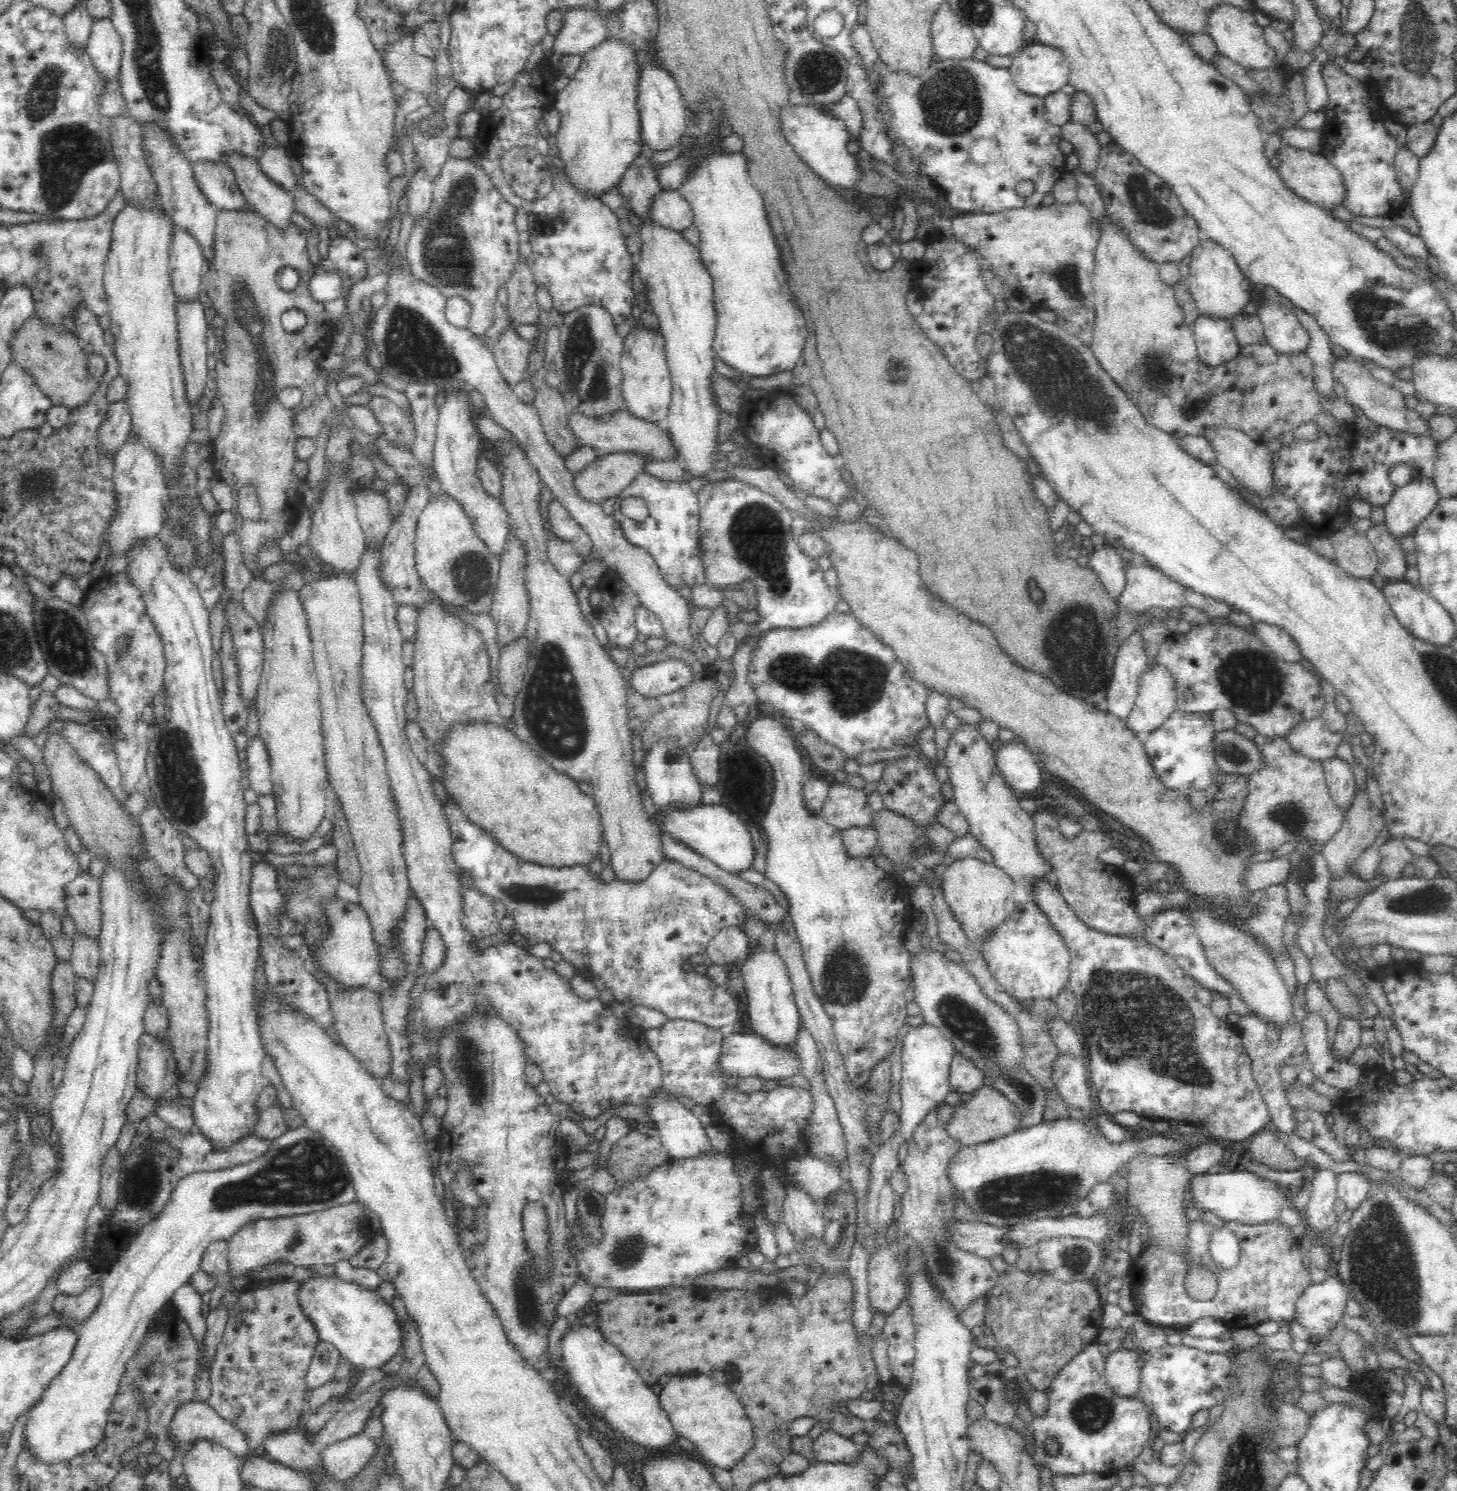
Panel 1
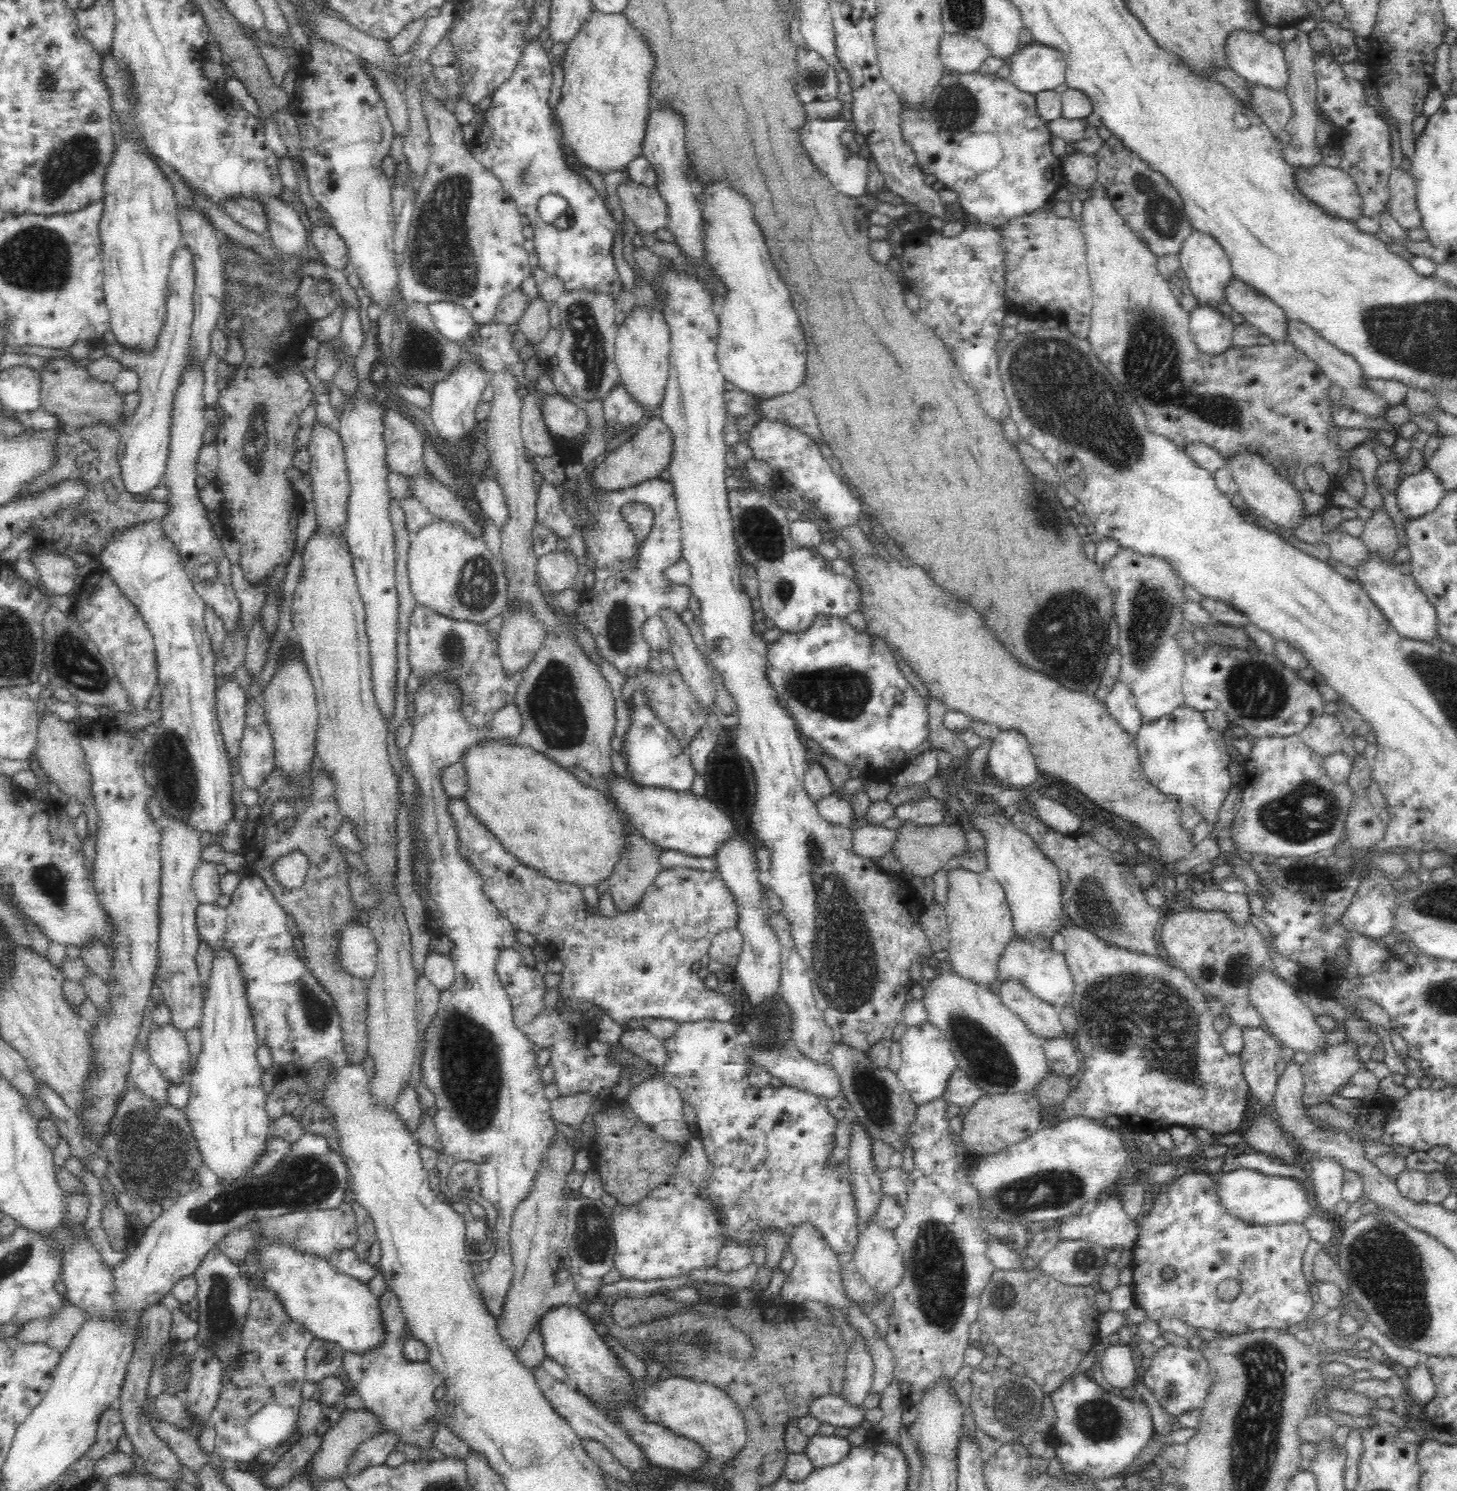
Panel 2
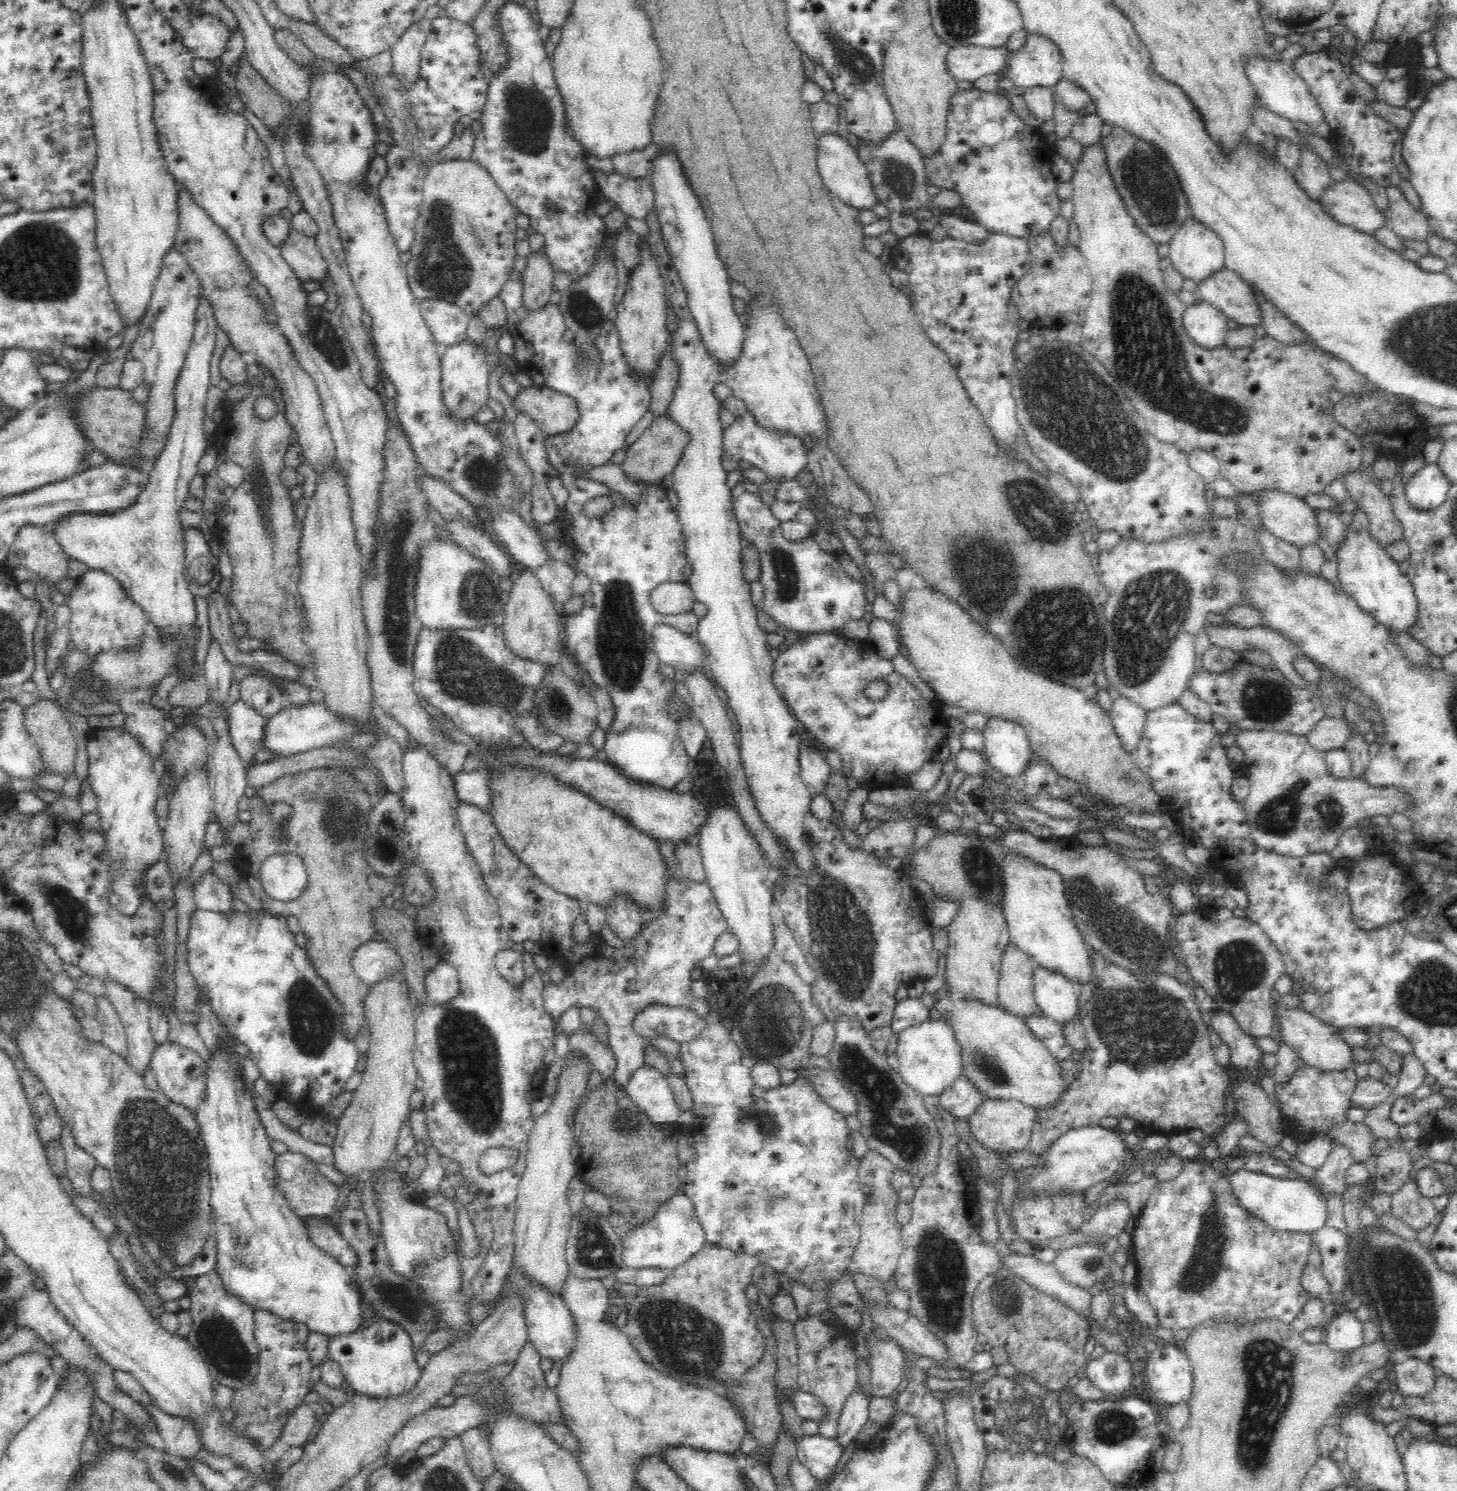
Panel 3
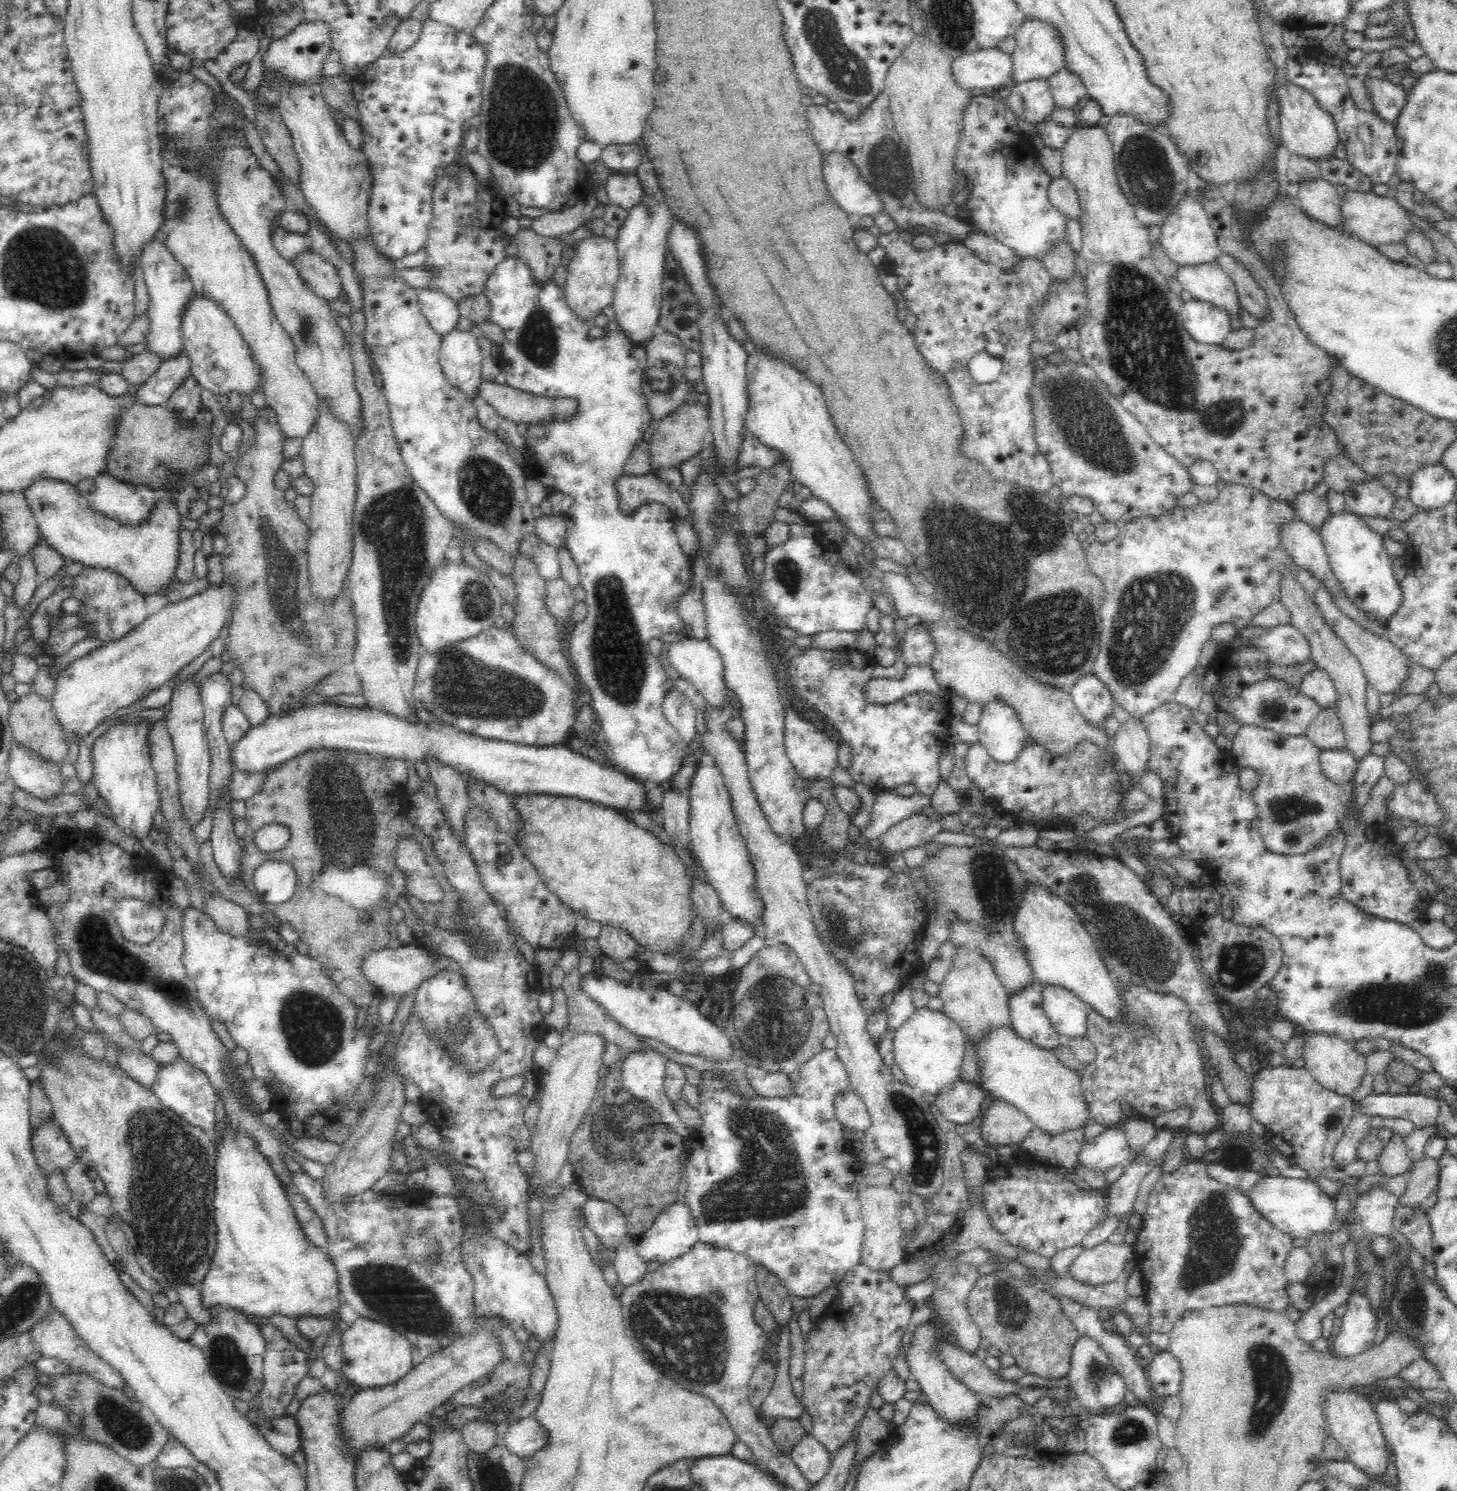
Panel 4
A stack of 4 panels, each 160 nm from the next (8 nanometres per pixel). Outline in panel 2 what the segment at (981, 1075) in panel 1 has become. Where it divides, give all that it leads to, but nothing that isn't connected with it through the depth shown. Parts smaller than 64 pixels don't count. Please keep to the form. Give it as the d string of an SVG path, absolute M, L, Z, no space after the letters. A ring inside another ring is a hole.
M957 1067L948 1080L943 1098L948 1103L957 1104L967 1109L973 1102L976 1102L983 1095L982 1088L978 1087L968 1077L968 1074Z

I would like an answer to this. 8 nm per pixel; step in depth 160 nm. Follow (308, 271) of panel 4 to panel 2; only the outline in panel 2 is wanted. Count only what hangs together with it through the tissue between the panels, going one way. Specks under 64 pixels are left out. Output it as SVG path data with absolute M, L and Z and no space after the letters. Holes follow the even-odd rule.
M260 195L257 201L263 206L267 220L266 232L277 250L285 254L298 254L302 248L307 248L308 234L292 204L280 200L278 195Z

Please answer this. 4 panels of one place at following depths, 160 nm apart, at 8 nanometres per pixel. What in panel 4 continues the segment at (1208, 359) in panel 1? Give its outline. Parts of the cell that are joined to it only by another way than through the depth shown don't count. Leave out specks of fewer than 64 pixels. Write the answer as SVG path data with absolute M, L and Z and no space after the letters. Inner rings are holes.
M1191 299L1183 303L1180 313L1188 334L1202 346L1222 345L1225 336L1232 330L1231 316L1210 302Z

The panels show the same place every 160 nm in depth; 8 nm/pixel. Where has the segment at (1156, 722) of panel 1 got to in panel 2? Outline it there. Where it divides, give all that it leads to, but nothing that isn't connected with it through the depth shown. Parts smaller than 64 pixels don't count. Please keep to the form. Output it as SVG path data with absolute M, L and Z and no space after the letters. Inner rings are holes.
M1124 547L1101 570L1101 578L1111 589L1120 616L1122 664L1119 676L1132 689L1141 724L1158 722L1184 704L1181 691L1183 649L1175 637L1184 629L1182 623L1185 620L1179 602L1186 599L1183 592L1185 584L1176 584L1174 571L1157 556L1144 556Z

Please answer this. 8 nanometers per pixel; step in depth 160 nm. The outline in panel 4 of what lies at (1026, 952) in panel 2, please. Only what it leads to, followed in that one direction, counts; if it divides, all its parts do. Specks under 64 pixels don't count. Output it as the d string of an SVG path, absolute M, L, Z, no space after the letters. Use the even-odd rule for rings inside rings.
M1045 984L1041 988L1044 1013L1056 1031L1065 1038L1085 1036L1086 1004L1062 985Z

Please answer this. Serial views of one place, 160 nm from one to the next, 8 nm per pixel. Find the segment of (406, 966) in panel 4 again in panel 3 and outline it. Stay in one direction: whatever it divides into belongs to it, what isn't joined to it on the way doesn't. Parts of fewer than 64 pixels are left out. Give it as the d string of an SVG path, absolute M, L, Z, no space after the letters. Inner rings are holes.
M376 939L362 942L352 952L352 967L356 977L367 985L387 977L390 971L403 970L404 964L396 955L396 950L387 941L377 942Z

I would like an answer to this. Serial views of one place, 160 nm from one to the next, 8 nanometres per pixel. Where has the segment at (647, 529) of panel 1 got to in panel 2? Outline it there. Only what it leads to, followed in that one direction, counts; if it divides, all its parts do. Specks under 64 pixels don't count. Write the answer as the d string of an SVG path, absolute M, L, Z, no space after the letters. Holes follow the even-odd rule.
M660 477L619 491L595 491L594 495L596 498L592 500L582 497L582 503L586 503L597 515L599 526L594 529L582 527L582 536L587 554L594 558L591 571L595 576L595 584L592 590L588 590L591 597L586 606L582 606L573 616L594 637L596 650L602 660L612 663L624 678L628 678L647 669L651 658L649 644L642 634L644 621L656 616L662 605L670 605L681 614L688 606L689 596L693 595L690 587L684 588L664 574L683 557L681 517L673 483ZM632 501L650 505L654 514L651 532L643 539L633 534L621 514L622 506ZM638 547L640 552L635 552ZM634 559L640 559L636 568L633 568Z

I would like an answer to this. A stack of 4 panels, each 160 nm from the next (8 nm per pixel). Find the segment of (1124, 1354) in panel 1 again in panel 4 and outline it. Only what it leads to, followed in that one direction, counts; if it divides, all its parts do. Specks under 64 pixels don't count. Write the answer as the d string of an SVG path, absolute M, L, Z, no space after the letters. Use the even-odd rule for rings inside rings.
M1080 1336L1073 1351L1068 1388L1074 1392L1081 1406L1090 1413L1102 1412L1111 1408L1122 1407L1122 1400L1127 1392L1124 1377L1112 1366L1109 1356L1091 1338Z

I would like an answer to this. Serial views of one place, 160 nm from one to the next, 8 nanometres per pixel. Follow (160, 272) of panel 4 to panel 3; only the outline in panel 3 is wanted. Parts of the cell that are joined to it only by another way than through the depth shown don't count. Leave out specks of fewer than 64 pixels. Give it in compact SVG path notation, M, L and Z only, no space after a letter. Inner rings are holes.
M172 250L164 257L164 266L152 293L150 308L139 324L128 358L141 362L148 398L143 402L144 422L135 442L128 466L140 473L150 474L166 449L170 428L176 414L176 386L180 370L184 366L193 326L200 283L196 271L190 267L186 255Z

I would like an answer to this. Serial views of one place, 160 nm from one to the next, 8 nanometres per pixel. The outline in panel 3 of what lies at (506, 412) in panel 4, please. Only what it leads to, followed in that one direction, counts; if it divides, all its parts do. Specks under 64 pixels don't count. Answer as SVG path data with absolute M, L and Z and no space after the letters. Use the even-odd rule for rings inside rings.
M532 385L522 388L513 398L513 405L516 410L532 415L546 436L570 432L579 419L577 402L548 387Z

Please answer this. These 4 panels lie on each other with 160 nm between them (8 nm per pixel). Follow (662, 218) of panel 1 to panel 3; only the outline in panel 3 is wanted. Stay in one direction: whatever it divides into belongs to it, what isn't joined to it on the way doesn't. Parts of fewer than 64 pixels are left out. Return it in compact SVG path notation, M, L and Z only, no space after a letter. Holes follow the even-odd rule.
M590 168L599 194L634 220L648 220L655 212L655 194L647 178L628 178L616 172L604 174L602 170Z

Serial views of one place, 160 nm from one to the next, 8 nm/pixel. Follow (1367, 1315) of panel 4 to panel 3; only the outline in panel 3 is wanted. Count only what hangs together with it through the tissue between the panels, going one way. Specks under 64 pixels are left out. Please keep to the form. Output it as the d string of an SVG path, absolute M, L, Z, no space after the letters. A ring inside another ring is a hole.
M1338 1310L1326 1328L1324 1341L1333 1351L1353 1351L1364 1345L1363 1322L1354 1312Z

